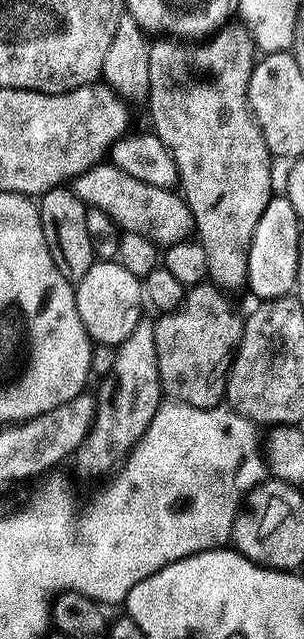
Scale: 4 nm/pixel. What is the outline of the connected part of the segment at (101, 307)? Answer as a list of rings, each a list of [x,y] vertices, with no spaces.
[[[115,260],[93,262],[83,278],[75,281],[74,287],[78,318],[82,318],[82,326],[97,345],[115,346],[126,342],[134,326],[138,326],[145,315],[146,301],[141,277],[130,274],[130,270],[126,270]]]

